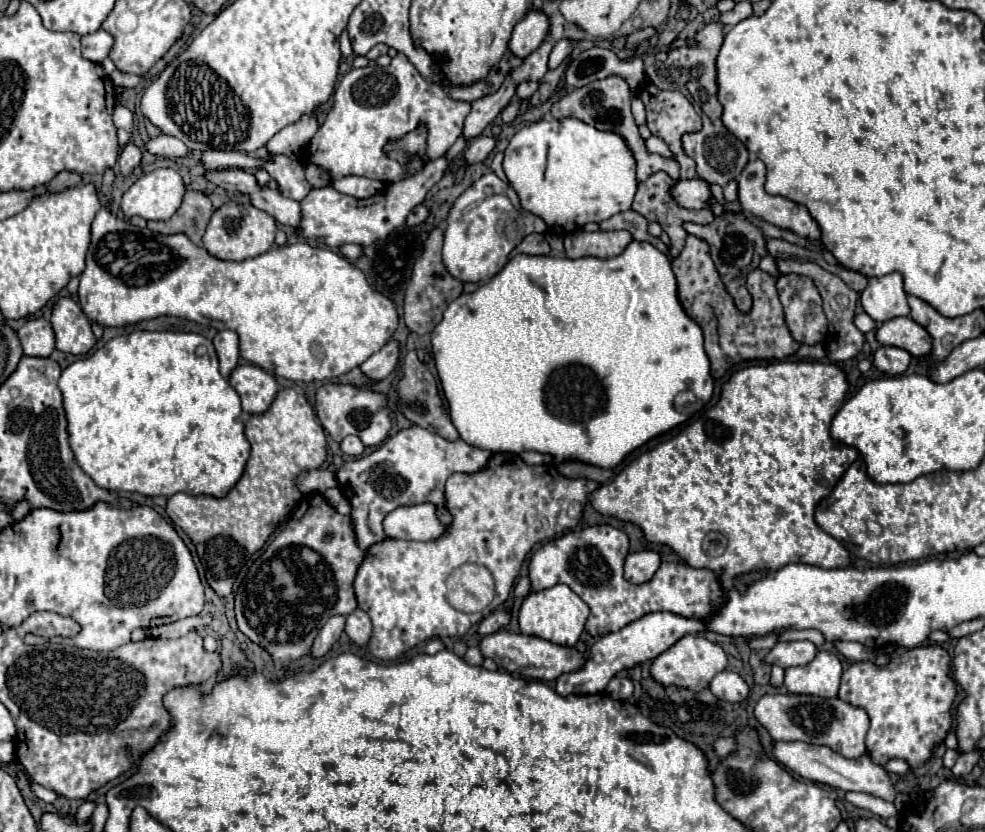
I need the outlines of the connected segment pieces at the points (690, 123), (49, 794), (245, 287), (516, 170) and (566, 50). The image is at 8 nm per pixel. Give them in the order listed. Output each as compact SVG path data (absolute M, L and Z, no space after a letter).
M642 86L640 90L640 100L644 102L646 106L646 118L648 118L648 128L652 132L652 136L658 136L662 138L670 152L676 156L676 160L680 162L680 180L686 180L686 178L694 178L696 176L696 164L690 156L686 156L684 148L682 148L682 136L686 132L698 132L702 128L702 122L700 122L700 116L696 114L694 106L686 100L686 96L682 96L680 92L664 92L664 90L658 90L656 86Z
M26 776L26 780L28 780L28 784L30 784L34 796L38 796L40 800L44 800L44 802L54 802L54 800L58 798L58 794L54 794L52 790L46 790L46 788L42 788L40 784L34 784L34 782L30 780L30 776Z
M114 170L102 174L100 212L92 222L92 242L86 254L86 270L80 274L78 298L84 314L102 326L124 326L158 316L178 316L192 322L202 318L222 322L222 328L238 332L240 356L262 370L274 372L288 380L326 380L350 372L366 358L378 352L394 334L398 314L386 296L370 288L362 270L348 264L348 260L330 250L308 246L306 242L284 244L272 248L256 258L242 262L220 260L210 256L206 248L194 244L182 232L174 236L158 234L148 228L138 230L126 220L110 214L108 202L114 182Z
M576 118L540 120L516 132L504 152L504 174L520 198L520 206L540 216L546 226L564 236L580 230L588 222L602 222L632 206L636 194L636 162L626 142L614 132L596 130Z
M560 40L554 44L552 52L550 52L550 60L548 60L548 70L558 68L558 64L572 52L572 42L570 40Z

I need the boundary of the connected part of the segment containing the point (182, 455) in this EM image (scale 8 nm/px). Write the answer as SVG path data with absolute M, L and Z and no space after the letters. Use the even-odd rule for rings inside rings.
M136 330L112 338L92 356L62 370L58 388L64 396L68 442L74 458L100 488L166 498L176 492L222 498L244 472L250 444L244 438L242 406L234 388L218 372L212 342L200 334Z

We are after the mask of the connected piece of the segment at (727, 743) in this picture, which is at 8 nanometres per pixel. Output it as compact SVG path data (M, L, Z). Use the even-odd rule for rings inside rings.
M718 738L713 745L716 755L723 759L735 750L734 738Z

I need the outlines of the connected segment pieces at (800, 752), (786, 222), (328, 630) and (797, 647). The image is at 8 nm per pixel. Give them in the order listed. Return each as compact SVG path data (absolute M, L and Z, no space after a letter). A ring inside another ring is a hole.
M776 742L774 756L780 764L788 766L796 774L800 774L802 778L812 780L812 782L822 782L822 784L828 784L832 788L842 788L846 792L848 790L870 792L882 800L886 800L886 796L896 794L886 770L882 766L874 764L866 754L856 758L856 760L848 760L848 758L840 756L838 752L830 750L828 746L814 746L814 744L806 744L806 742Z
M754 158L746 164L740 180L738 180L738 200L742 204L742 210L748 212L748 214L754 214L778 228L784 228L784 230L790 230L802 238L808 238L810 242L818 242L820 240L820 228L818 228L818 222L810 216L808 208L802 206L802 204L796 204L788 198L774 198L770 196L766 190L764 190L764 182L766 182L766 166L762 160Z
M332 616L332 618L324 624L324 628L318 632L318 636L316 636L316 640L314 640L312 656L320 658L320 656L324 656L324 654L332 648L332 644L340 638L340 634L342 634L342 630L344 630L344 622L346 622L344 616Z
M798 640L798 642L778 642L766 656L764 662L774 666L782 666L782 668L790 668L790 666L802 666L808 664L810 660L814 660L818 648L808 642L808 640Z

